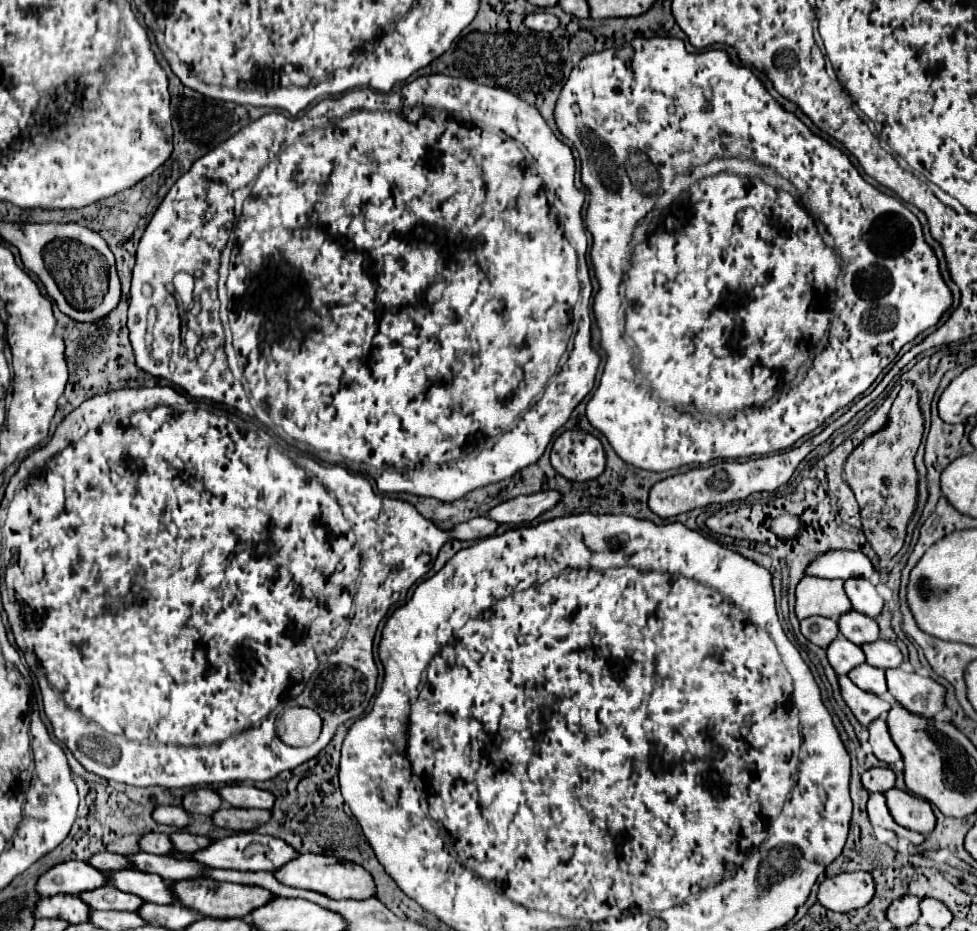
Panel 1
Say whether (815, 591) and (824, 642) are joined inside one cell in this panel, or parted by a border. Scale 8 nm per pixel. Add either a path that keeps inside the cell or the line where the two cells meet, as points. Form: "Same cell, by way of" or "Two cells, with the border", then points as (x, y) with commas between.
Two cells, with the border (800, 621), (806, 620), (806, 618), (811, 618), (812, 616), (823, 616), (826, 618), (833, 618), (834, 620), (838, 621)

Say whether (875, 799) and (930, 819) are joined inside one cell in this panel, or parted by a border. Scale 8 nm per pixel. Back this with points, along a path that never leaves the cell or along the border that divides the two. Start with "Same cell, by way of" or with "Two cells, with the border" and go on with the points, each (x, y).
Two cells, with the border (884, 794), (888, 810), (890, 810), (893, 819), (900, 826), (905, 826), (908, 830), (925, 835)

